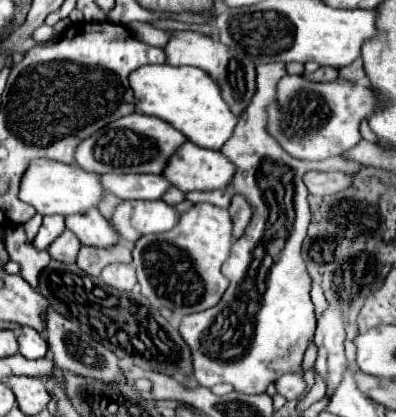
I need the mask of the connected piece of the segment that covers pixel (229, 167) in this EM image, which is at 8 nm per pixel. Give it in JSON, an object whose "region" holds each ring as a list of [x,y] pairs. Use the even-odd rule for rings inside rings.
{"region":[[[191,141],[179,147],[179,155],[167,165],[167,179],[181,191],[215,191],[231,187],[237,167],[221,151],[203,149]]]}

